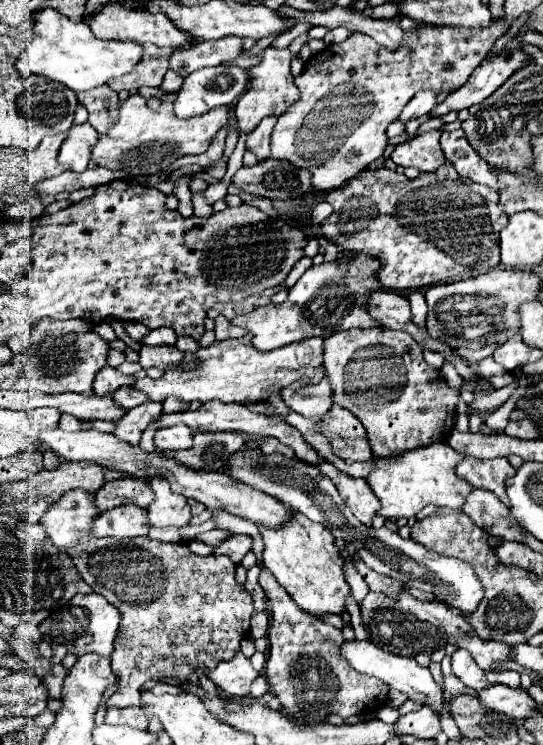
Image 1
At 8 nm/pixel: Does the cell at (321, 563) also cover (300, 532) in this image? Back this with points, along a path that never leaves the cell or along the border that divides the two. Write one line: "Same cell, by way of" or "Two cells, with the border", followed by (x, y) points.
Same cell, by way of (310, 547)

